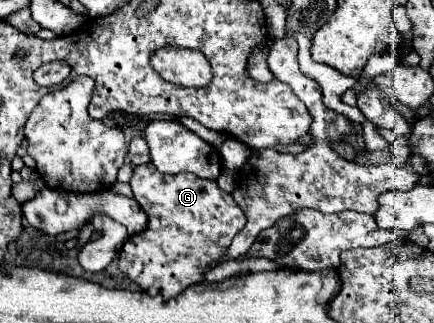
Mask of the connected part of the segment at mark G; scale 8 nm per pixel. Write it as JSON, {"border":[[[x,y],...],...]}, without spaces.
{"border":[[[149,163],[135,167],[129,185],[135,201],[147,213],[149,225],[123,245],[119,271],[149,295],[171,299],[203,281],[205,269],[223,259],[223,247],[231,245],[233,237],[247,223],[233,195],[223,191],[213,179],[199,179],[189,173],[163,175]]]}

